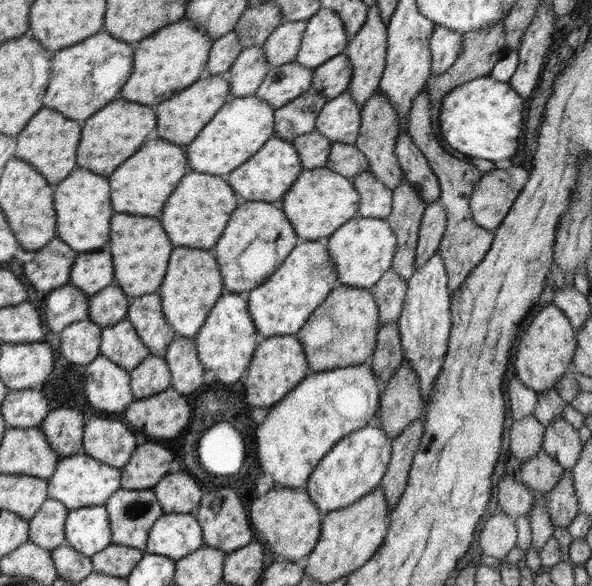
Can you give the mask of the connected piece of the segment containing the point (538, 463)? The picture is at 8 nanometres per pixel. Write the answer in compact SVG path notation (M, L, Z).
M540 449L534 457L521 462L521 482L537 492L548 493L564 475L565 469L550 457L543 449Z

